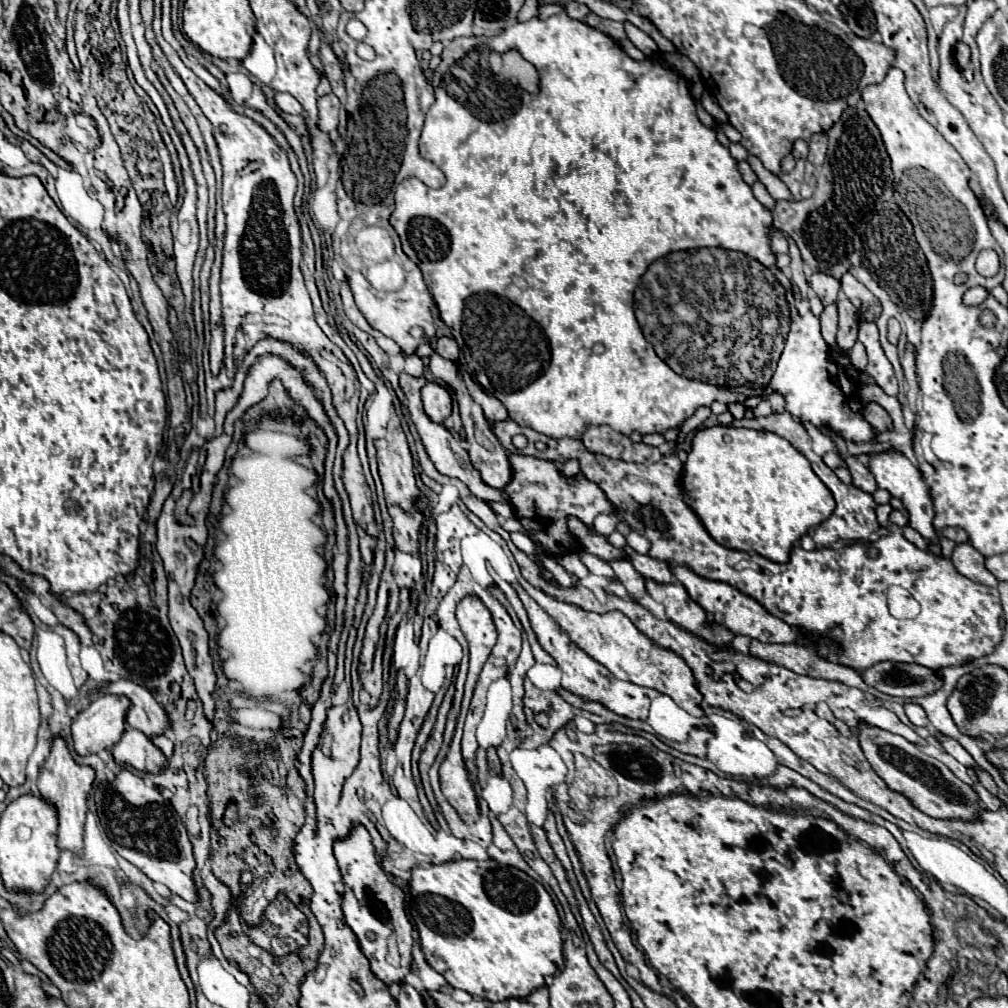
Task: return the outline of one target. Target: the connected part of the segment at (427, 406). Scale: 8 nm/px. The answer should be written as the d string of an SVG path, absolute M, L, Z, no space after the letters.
M428 382L422 388L422 402L424 402L424 410L432 422L440 424L450 416L452 398L444 386L440 386L436 382Z

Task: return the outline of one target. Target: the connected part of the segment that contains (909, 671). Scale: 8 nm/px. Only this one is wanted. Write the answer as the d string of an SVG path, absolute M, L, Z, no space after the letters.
M878 662L862 672L868 686L880 690L888 696L914 698L928 696L944 684L940 674L920 666L920 664L900 664L900 662Z

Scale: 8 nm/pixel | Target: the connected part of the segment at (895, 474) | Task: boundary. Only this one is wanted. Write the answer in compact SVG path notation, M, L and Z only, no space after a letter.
M884 450L884 452L878 452L876 456L870 458L868 462L868 470L874 474L876 482L878 482L878 488L884 488L888 490L894 498L902 500L904 508L908 510L910 514L910 526L920 532L926 540L930 542L938 542L938 534L932 526L932 518L934 518L934 508L932 508L932 500L930 500L930 492L928 492L928 486L922 478L922 472L898 450Z

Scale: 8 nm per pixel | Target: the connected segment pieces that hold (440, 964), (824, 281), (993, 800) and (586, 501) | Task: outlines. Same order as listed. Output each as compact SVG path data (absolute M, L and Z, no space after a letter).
M452 860L446 864L416 866L408 882L408 916L418 928L426 962L444 976L452 988L466 990L492 1002L508 998L528 998L528 994L546 984L546 976L562 968L560 916L546 888L526 872L498 864L494 860Z
M816 272L810 276L810 284L820 296L824 306L837 301L840 283L833 276L825 272Z
M972 784L972 788L974 788L974 792L978 794L978 798L984 802L984 806L988 810L998 810L1000 808L1000 800L994 794L990 794L982 784Z
M508 454L512 478L506 484L508 502L514 508L514 516L524 528L524 534L532 538L538 554L564 556L582 550L580 540L568 530L568 516L578 518L590 532L596 534L592 522L598 514L612 514L616 506L606 498L606 494L584 476L564 476L554 462L540 460L524 454Z

